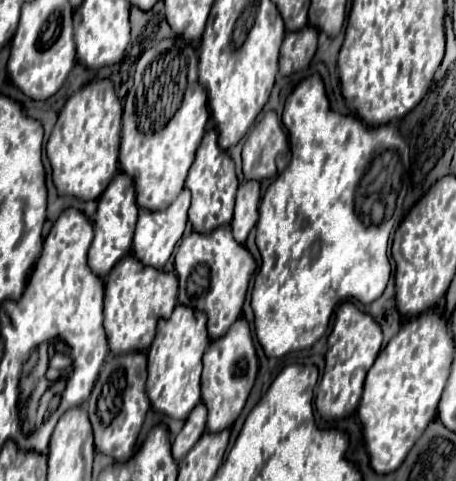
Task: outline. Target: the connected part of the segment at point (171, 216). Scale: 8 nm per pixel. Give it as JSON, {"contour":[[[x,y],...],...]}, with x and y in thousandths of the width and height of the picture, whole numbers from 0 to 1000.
{"contour":[[[401,391],[401,399],[388,407],[388,416],[349,441],[327,441],[327,437],[309,437],[305,445],[305,462],[300,462],[300,486],[292,495],[292,532],[318,549],[318,553],[336,553],[336,557],[357,557],[362,545],[375,536],[388,503],[397,499],[406,470],[410,470],[410,437],[419,424],[419,403],[410,391]]]}

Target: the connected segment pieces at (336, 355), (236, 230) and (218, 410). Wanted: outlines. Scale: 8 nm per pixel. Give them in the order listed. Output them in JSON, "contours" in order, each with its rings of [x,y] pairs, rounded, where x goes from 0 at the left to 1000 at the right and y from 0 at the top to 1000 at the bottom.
{"contours":[[[[757,628],[743,636],[735,653],[730,690],[721,694],[721,707],[717,707],[721,723],[713,736],[713,748],[717,748],[713,773],[691,827],[695,857],[708,865],[708,873],[721,877],[721,873],[761,869],[783,852],[783,840],[796,819],[800,782],[836,728],[836,711],[840,711],[836,682],[809,653],[783,644],[770,628]]],[[[559,374],[524,387],[520,420],[515,420],[515,449],[511,449],[511,462],[507,462],[511,491],[524,507],[537,507],[546,482],[564,466],[568,416],[572,416],[572,391]]],[[[524,661],[493,703],[467,707],[445,740],[445,786],[441,786],[441,815],[445,815],[445,840],[458,852],[454,865],[454,898],[471,902],[493,890],[507,890],[511,877],[524,869],[546,815],[559,798],[559,782],[568,769],[559,715],[550,703],[550,686],[537,661]]]]}

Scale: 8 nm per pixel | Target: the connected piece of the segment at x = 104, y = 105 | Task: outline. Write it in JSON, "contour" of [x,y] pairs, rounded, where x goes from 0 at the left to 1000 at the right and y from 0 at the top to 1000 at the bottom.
{"contour":[[[213,166],[164,191],[129,237],[103,295],[103,328],[116,349],[116,383],[129,407],[164,407],[182,420],[213,416],[261,358],[270,220],[243,166]]]}

